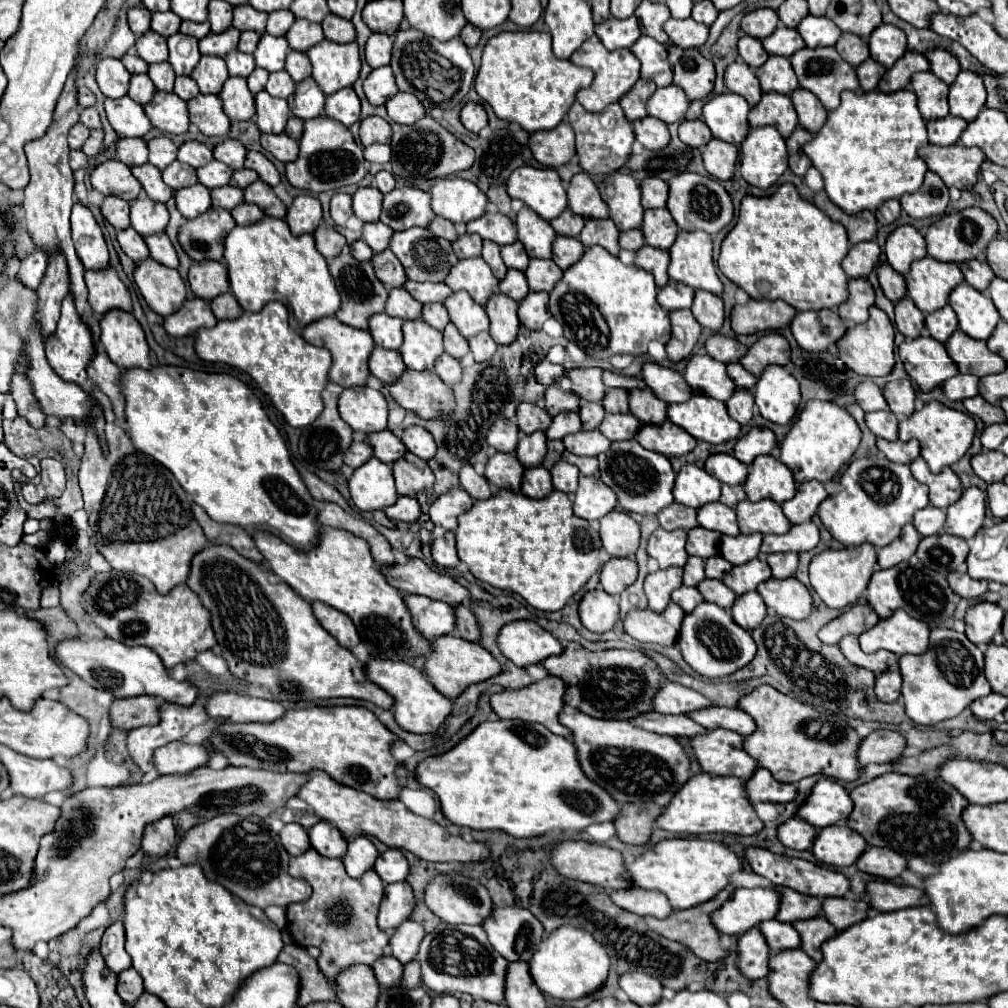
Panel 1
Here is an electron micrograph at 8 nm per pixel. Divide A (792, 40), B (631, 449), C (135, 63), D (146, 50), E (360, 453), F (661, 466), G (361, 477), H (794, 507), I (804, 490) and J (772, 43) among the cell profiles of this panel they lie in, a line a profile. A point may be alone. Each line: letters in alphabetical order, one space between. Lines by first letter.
A J
B F
C
D
E
G
H I

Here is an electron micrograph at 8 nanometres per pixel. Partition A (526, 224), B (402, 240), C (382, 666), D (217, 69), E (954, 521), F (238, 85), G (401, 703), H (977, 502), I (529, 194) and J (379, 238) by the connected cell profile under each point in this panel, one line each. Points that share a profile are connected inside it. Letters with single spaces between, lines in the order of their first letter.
A
B
C G
D
E H
F
I
J

